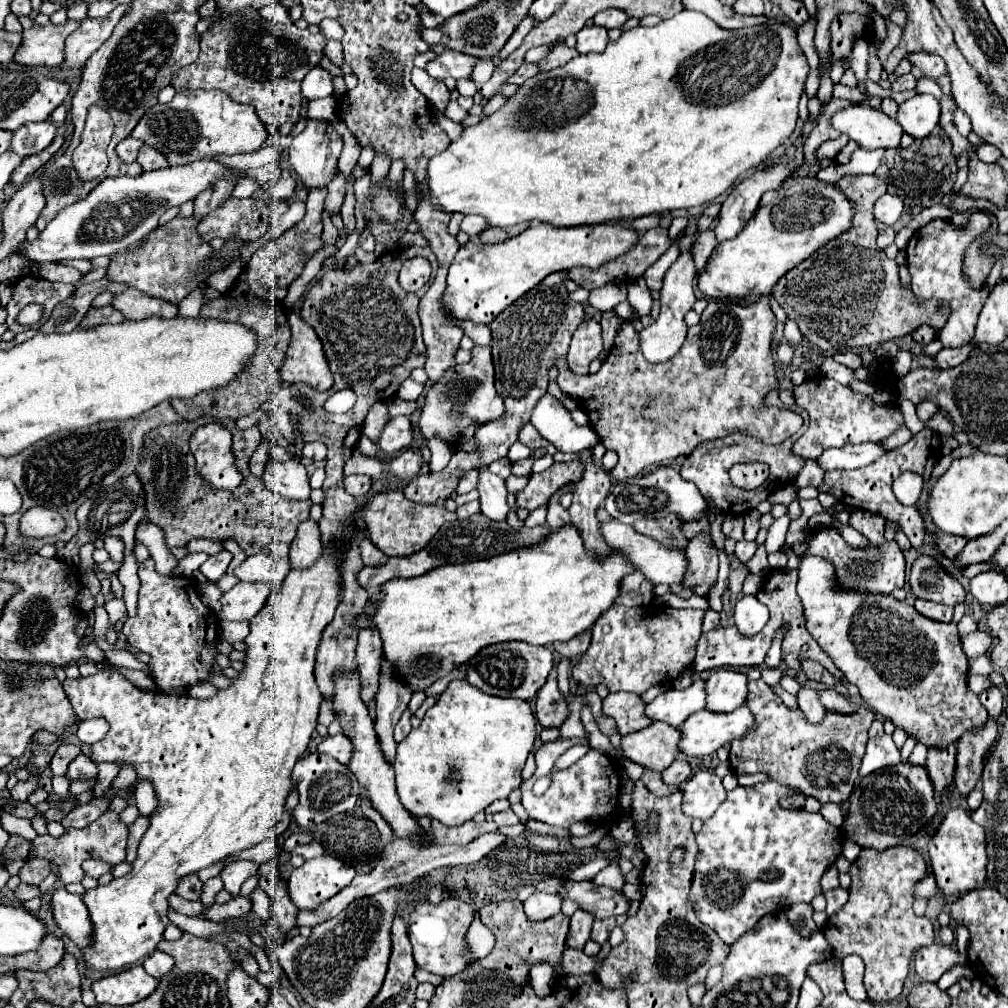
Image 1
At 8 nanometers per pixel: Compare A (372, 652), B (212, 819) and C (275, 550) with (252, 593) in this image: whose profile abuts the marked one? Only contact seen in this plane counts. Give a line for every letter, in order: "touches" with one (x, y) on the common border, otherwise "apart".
A: apart
B: touches (261, 608)
C: touches (255, 581)

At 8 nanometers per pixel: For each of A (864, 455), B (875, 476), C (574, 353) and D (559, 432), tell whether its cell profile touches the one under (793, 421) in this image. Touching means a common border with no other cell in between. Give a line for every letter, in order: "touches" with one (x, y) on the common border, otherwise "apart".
A: apart
B: apart
C: touches (571, 371)
D: touches (594, 430)

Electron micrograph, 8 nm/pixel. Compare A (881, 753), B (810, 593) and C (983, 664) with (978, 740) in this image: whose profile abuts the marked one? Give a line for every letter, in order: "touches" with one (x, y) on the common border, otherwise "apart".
A: apart
B: touches (973, 729)
C: apart

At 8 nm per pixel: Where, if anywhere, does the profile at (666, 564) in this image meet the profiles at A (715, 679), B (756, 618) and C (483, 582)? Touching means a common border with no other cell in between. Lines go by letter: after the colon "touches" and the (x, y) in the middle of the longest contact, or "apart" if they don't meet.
A: apart
B: apart
C: touches (626, 557)

